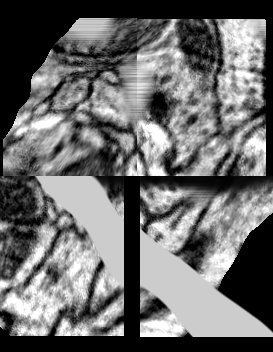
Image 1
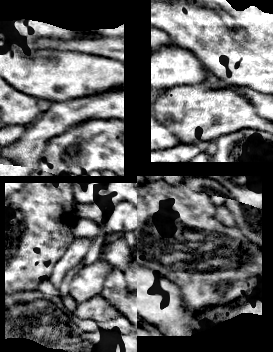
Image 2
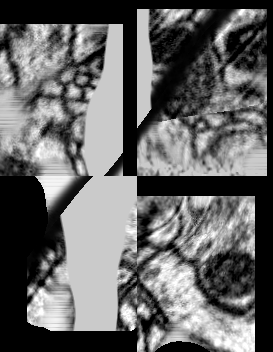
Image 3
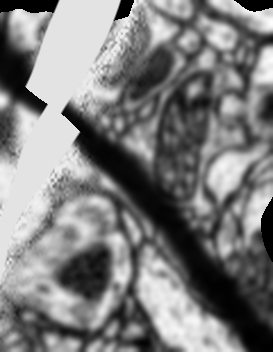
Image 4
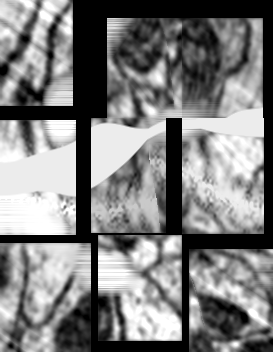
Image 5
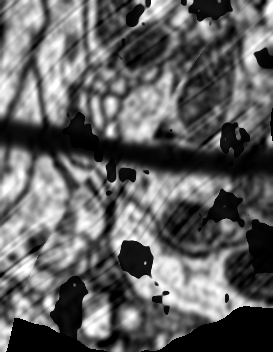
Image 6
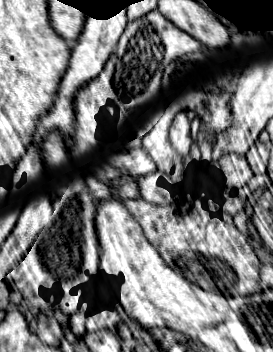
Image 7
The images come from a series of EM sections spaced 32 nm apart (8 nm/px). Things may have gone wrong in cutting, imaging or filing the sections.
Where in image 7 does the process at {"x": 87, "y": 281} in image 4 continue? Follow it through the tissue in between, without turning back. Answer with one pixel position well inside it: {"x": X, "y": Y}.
{"x": 55, "y": 262}

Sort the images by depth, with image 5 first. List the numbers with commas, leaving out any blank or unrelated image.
5, 7, 2, 4, 6, 1, 3

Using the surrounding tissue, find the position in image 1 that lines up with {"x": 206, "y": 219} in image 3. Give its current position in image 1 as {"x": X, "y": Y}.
{"x": 177, "y": 122}

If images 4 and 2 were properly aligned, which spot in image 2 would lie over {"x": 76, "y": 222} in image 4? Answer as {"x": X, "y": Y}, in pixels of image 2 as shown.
{"x": 12, "y": 101}

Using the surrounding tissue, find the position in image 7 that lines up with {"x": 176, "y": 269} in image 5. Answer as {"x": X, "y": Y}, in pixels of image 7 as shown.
{"x": 159, "y": 215}

